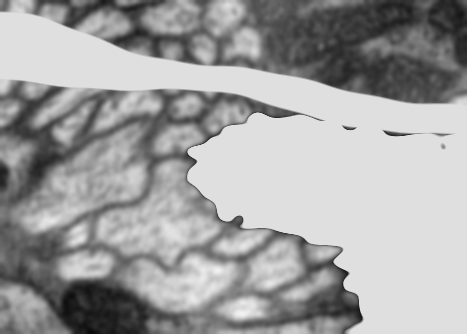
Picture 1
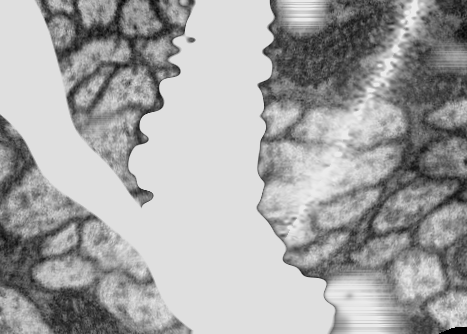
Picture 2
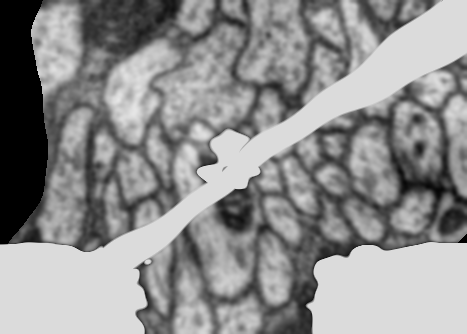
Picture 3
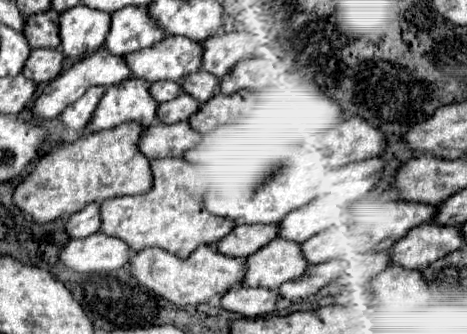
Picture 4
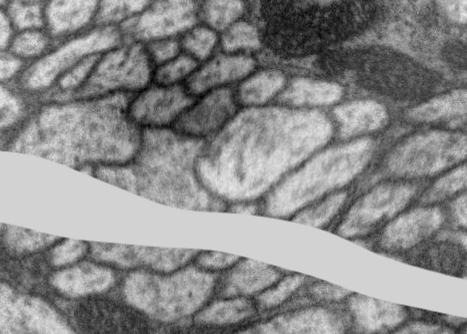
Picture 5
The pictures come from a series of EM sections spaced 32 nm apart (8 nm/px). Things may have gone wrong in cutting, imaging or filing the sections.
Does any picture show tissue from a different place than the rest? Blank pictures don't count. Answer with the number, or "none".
none

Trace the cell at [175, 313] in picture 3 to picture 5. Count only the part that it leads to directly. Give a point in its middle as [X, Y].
[330, 170]

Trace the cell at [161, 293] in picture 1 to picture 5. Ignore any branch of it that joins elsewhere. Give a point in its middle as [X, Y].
[176, 297]

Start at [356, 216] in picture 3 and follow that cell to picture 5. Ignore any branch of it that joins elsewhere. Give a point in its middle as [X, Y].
[217, 11]

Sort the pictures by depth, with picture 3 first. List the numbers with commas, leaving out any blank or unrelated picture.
3, 1, 4, 2, 5

